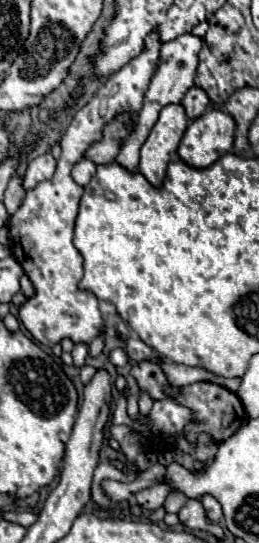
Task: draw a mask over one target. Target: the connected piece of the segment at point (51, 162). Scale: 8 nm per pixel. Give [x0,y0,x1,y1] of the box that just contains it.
[22,152,56,190]

